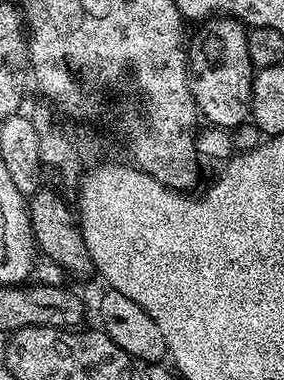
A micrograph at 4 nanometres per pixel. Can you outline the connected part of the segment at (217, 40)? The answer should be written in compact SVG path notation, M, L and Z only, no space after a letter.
M226 16L208 18L196 30L187 47L187 79L193 100L212 127L230 132L251 116L255 70L247 55L247 30L242 22Z

